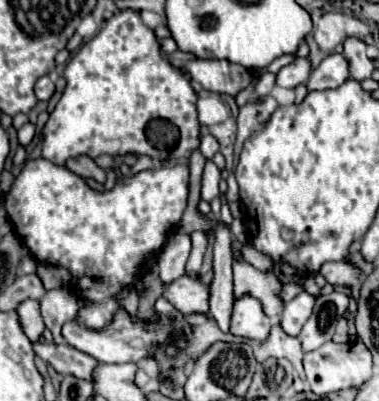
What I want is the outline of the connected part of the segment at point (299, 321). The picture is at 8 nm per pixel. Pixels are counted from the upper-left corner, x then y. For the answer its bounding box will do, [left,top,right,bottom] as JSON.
[281,292,315,336]

